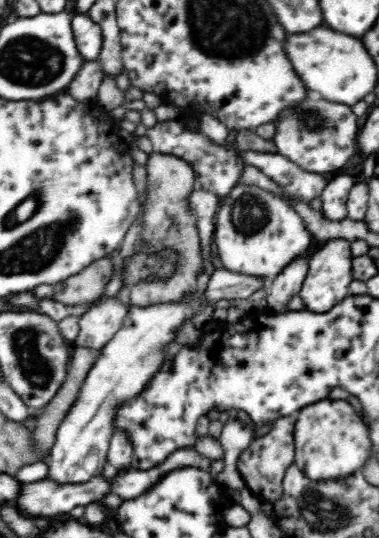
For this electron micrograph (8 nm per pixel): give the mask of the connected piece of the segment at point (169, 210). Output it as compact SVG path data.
M154 152L149 157L146 167L149 194L142 205L144 223L140 236L147 242L149 250L162 250L164 246L173 248L179 256L179 269L167 281L152 281L152 284L142 281L142 284L134 286L130 292L130 305L136 306L170 302L178 300L180 296L194 293L198 288L196 272L202 264L198 230L194 224L194 216L186 207L186 198L196 186L194 169L187 160L175 155Z

